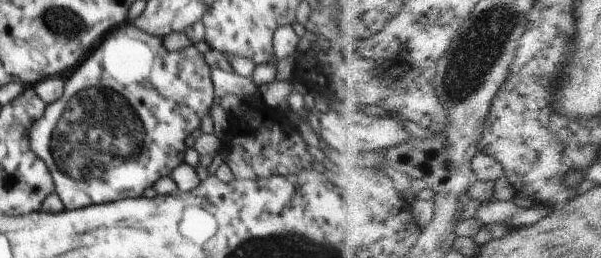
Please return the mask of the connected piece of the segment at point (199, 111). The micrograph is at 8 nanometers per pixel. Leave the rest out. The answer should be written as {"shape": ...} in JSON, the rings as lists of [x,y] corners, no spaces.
{"shape":[[[128,21],[121,24],[119,28],[111,30],[103,38],[103,42],[89,54],[89,58],[85,58],[75,68],[75,72],[69,76],[69,80],[65,80],[63,95],[56,102],[46,106],[41,118],[33,121],[33,125],[28,130],[28,144],[36,158],[45,164],[51,174],[54,181],[54,192],[59,196],[64,209],[81,209],[99,203],[111,203],[119,199],[142,197],[145,189],[152,187],[163,176],[169,177],[177,166],[184,163],[183,155],[187,150],[185,138],[200,128],[202,119],[209,114],[213,106],[213,98],[214,87],[210,78],[210,68],[204,60],[204,54],[201,54],[195,45],[187,46],[177,52],[169,52],[164,46],[163,38],[145,33]]]}

